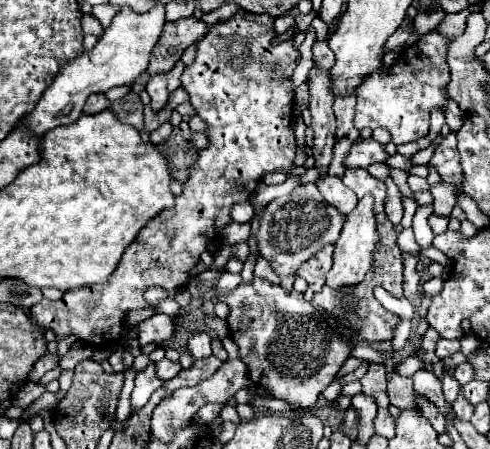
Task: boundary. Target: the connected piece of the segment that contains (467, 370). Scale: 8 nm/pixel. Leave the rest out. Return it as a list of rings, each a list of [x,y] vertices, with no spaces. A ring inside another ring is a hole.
[[[460,364],[460,366],[456,366],[454,368],[454,378],[464,386],[464,384],[468,384],[470,380],[474,380],[474,368],[470,368],[470,364]]]

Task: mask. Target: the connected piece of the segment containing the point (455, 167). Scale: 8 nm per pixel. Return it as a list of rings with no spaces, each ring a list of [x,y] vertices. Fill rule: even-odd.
[[[450,132],[442,140],[442,144],[436,148],[430,162],[438,168],[444,182],[452,186],[458,186],[462,182],[462,168],[458,162],[458,150],[456,150],[456,132]]]

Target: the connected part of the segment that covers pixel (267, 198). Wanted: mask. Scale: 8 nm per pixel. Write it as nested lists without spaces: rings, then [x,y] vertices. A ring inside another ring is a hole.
[[[288,176],[288,180],[280,186],[266,186],[264,182],[260,182],[254,196],[250,196],[250,202],[254,204],[254,208],[260,208],[260,206],[272,202],[274,198],[288,196],[296,186],[300,186],[300,176]]]

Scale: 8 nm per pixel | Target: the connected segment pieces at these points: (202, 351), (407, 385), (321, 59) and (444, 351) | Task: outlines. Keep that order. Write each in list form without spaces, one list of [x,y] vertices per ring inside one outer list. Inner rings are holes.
[[[194,334],[188,340],[188,350],[196,360],[204,360],[212,354],[210,350],[210,336],[208,334]]]
[[[392,374],[392,378],[388,380],[388,396],[390,396],[390,404],[394,404],[398,408],[414,408],[414,388],[412,388],[412,380],[410,378],[402,378],[398,374]]]
[[[316,40],[312,52],[314,52],[314,60],[316,60],[318,64],[322,64],[322,68],[326,68],[326,70],[332,68],[332,64],[335,62],[335,56],[329,48],[327,41]]]
[[[440,338],[436,342],[436,356],[438,358],[446,358],[446,356],[452,356],[454,352],[460,350],[460,342],[458,340],[446,340],[446,338]]]

